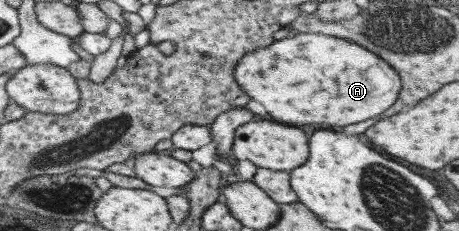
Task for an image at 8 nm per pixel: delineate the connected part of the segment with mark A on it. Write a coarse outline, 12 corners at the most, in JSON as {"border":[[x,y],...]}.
{"border":[[298,33],[244,53],[240,90],[274,122],[346,126],[400,80],[344,38]]}

